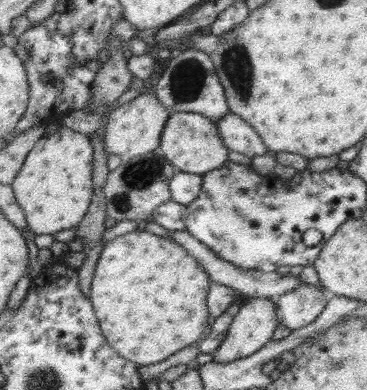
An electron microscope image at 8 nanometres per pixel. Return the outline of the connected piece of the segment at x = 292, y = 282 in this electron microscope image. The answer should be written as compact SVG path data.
M186 229L170 231L170 238L182 245L182 248L185 248L204 267L204 270L208 273L211 280L214 280L214 282L218 284L228 286L232 288L232 290L238 290L238 292L241 292L246 296L276 298L278 295L296 289L296 287L302 283L299 276L293 276L291 274L281 276L276 273L276 271L267 273L254 269L244 270L243 268L237 267L235 264L229 263L218 257L214 251L210 250L208 246L202 244L198 239L194 238Z

